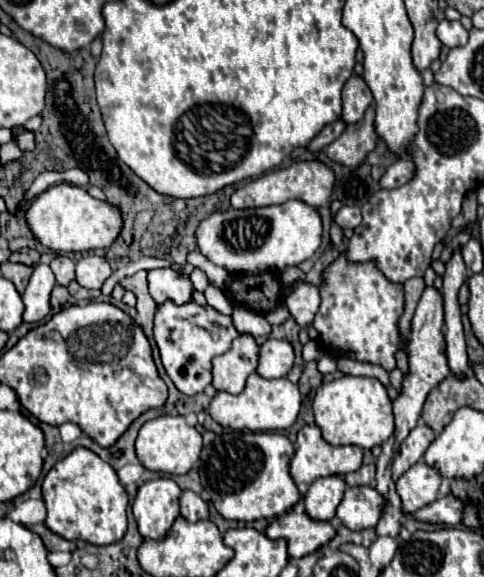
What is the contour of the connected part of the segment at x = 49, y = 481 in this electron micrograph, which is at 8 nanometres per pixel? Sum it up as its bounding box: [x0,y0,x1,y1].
[42,447,128,545]

